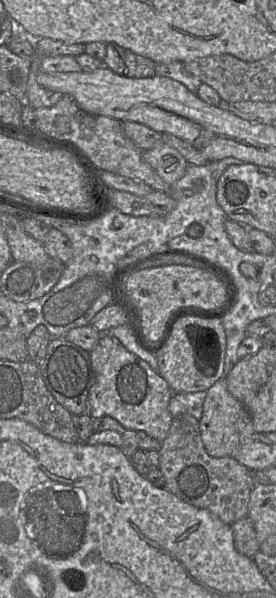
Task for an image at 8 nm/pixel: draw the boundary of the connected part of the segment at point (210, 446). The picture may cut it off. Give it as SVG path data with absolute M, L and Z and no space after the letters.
M220 378L207 390L199 428L205 450L208 455L214 458L234 457L236 450L255 433L249 412L229 392L226 378Z

